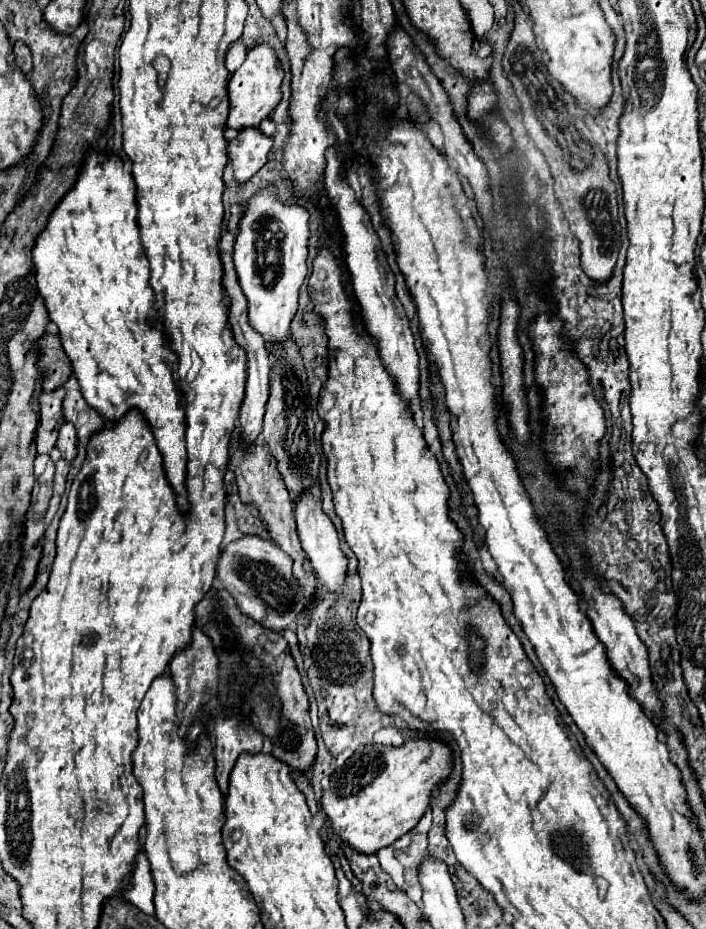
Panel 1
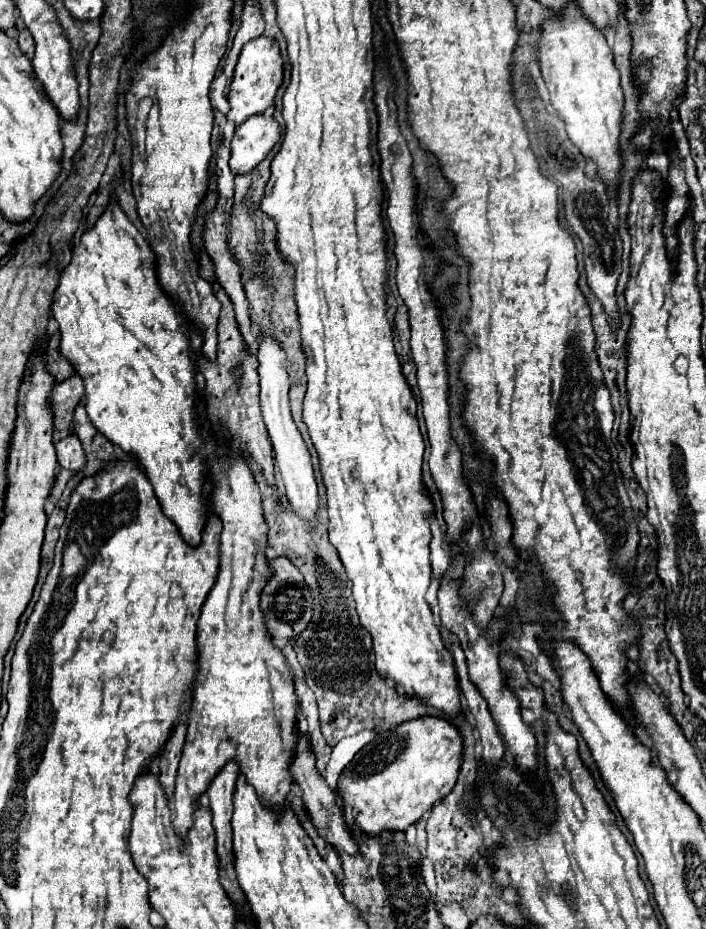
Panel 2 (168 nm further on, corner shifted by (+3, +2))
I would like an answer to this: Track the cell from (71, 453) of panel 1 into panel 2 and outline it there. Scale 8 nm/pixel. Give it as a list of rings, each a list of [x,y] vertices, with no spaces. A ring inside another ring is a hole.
[[[69,434],[63,440],[59,440],[55,448],[57,448],[57,462],[61,468],[71,472],[81,472],[85,468],[85,462],[87,462],[85,452],[75,434]]]

